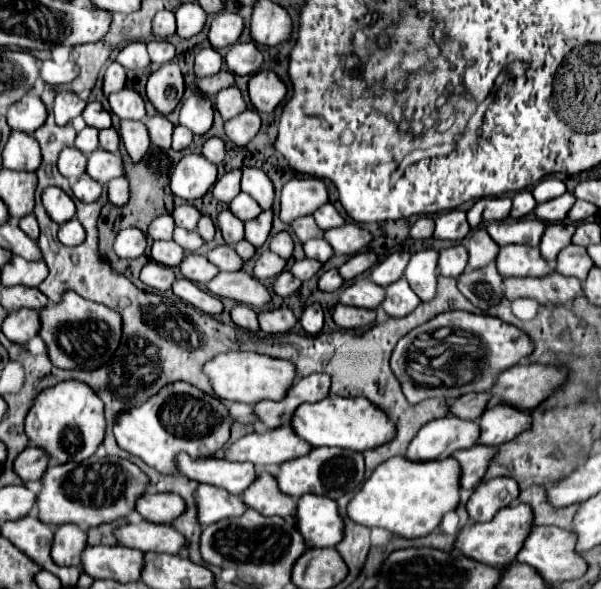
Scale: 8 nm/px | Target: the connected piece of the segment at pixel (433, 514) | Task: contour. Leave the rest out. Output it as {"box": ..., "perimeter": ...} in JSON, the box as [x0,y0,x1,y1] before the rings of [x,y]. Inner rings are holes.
{"box":[347,456,459,538],"perimeter":[[[395,456],[379,464],[363,482],[361,490],[349,500],[347,516],[367,528],[385,528],[403,538],[419,538],[433,532],[443,514],[455,510],[459,502],[459,464],[455,460],[411,462]]]}

